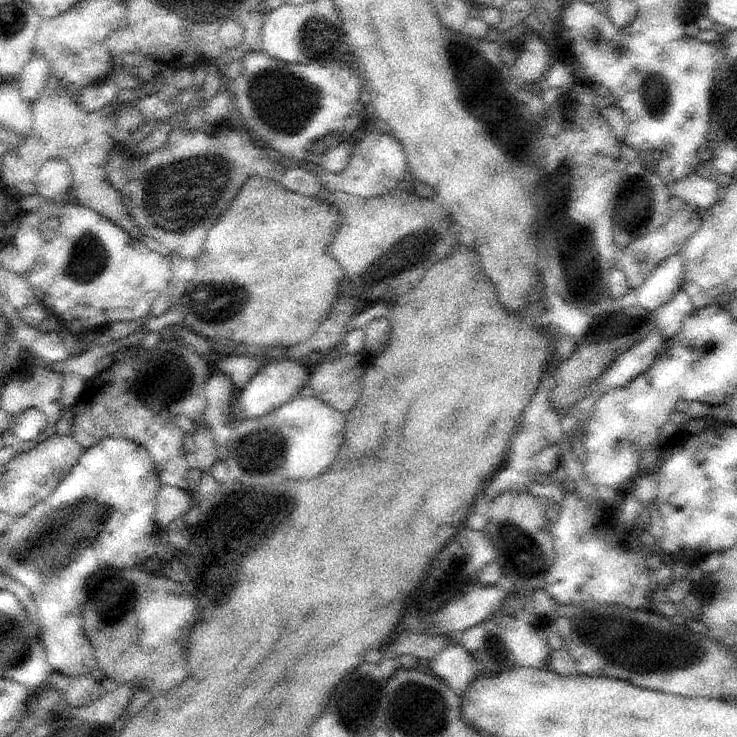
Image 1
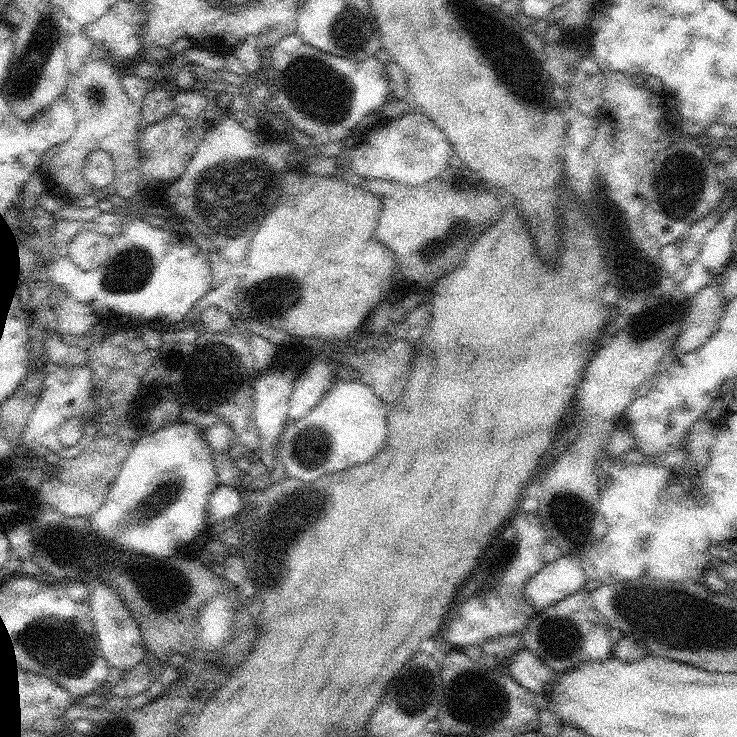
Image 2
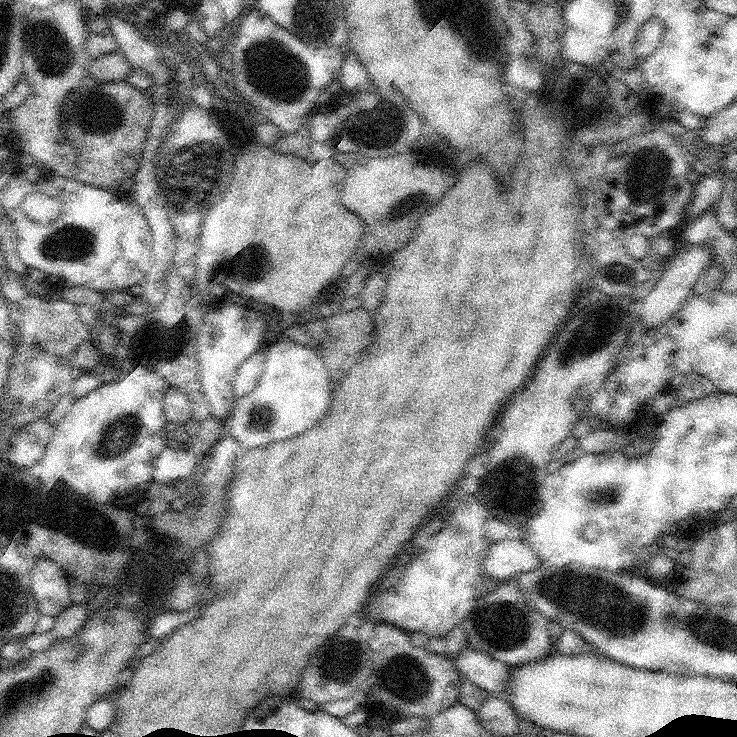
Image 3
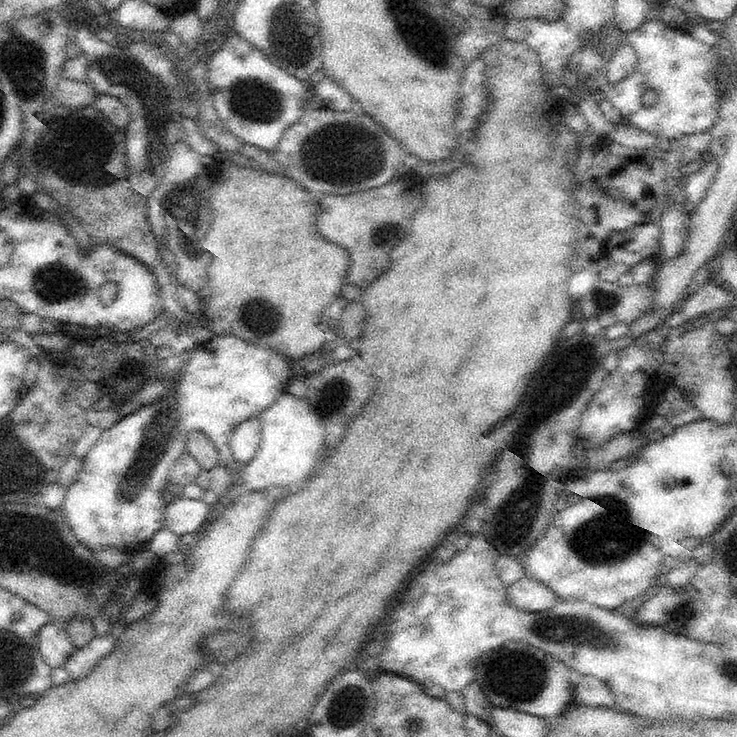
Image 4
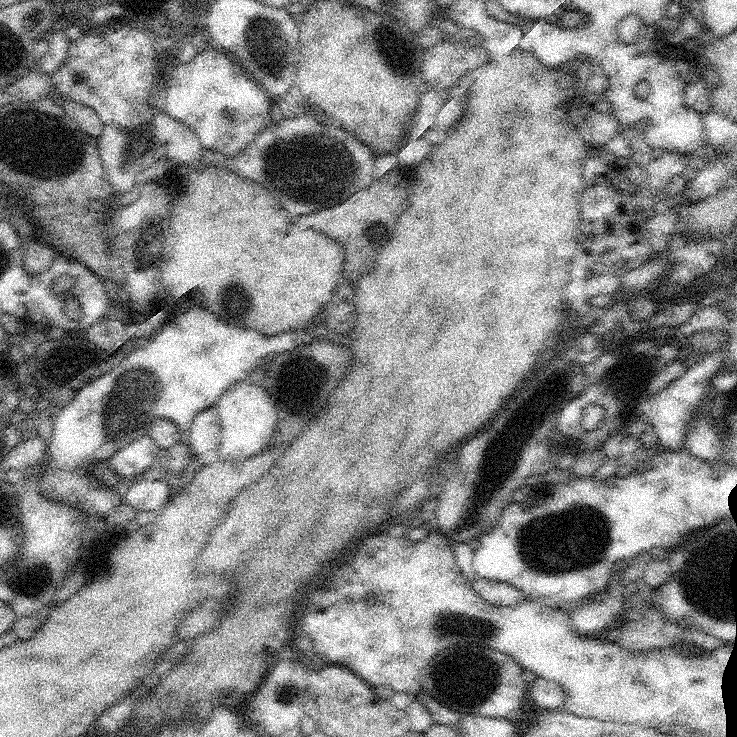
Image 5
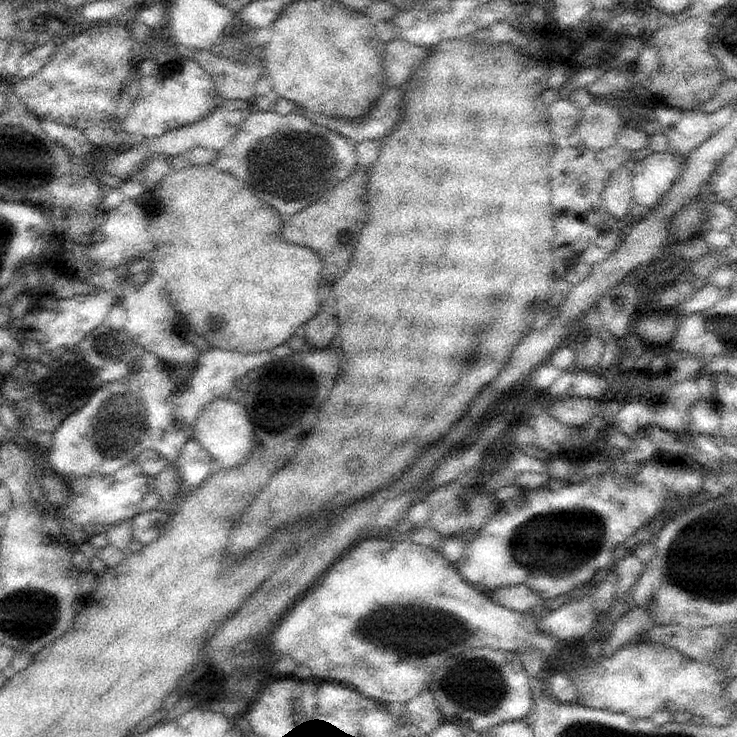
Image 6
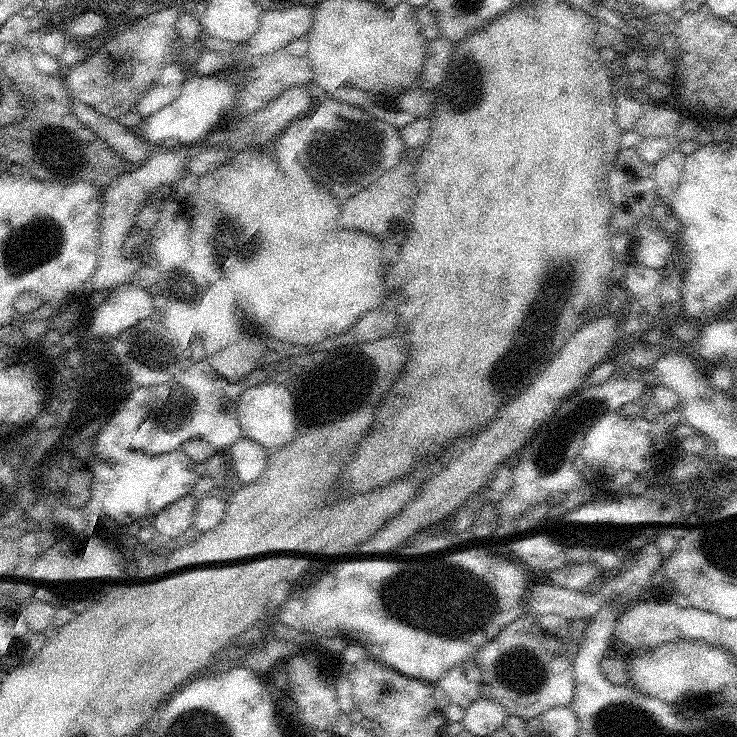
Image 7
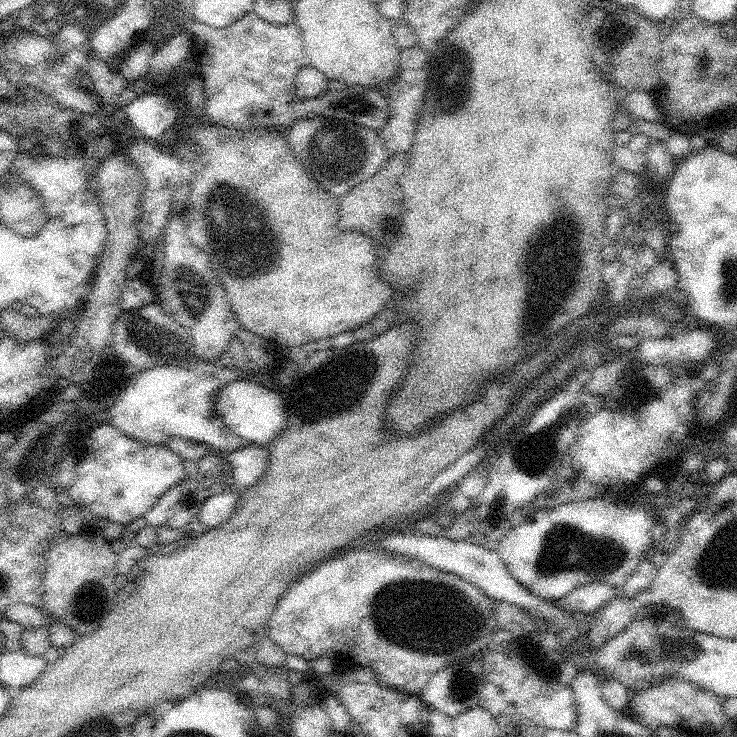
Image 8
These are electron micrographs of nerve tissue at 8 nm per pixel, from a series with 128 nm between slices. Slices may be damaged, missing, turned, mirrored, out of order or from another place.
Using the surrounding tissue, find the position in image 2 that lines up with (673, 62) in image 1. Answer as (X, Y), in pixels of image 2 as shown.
(714, 39)

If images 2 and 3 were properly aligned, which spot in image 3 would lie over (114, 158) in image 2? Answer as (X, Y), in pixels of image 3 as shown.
(75, 123)

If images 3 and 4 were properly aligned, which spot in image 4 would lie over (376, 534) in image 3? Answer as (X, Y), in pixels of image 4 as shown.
(384, 580)

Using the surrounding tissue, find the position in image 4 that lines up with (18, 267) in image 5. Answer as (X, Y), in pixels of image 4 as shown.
(68, 278)

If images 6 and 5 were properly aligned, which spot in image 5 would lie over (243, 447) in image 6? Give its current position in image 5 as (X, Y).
(257, 427)

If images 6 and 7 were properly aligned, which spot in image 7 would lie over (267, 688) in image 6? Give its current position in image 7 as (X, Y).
(308, 658)

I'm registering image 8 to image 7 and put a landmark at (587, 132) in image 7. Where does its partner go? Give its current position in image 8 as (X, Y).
(581, 136)

